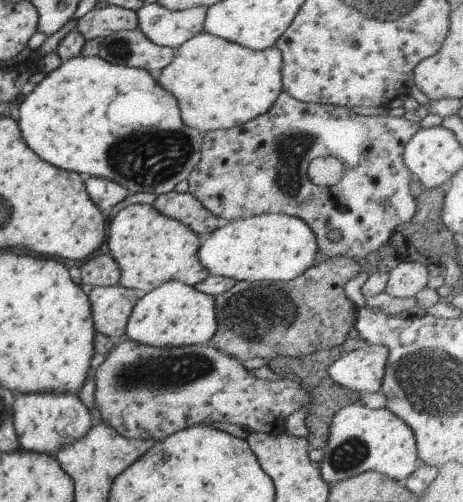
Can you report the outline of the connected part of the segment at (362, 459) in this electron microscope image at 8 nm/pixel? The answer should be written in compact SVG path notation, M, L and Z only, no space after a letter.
M361 402L340 408L331 420L328 441L317 464L322 479L329 485L364 472L378 472L403 482L418 467L413 431L386 408L370 409Z

